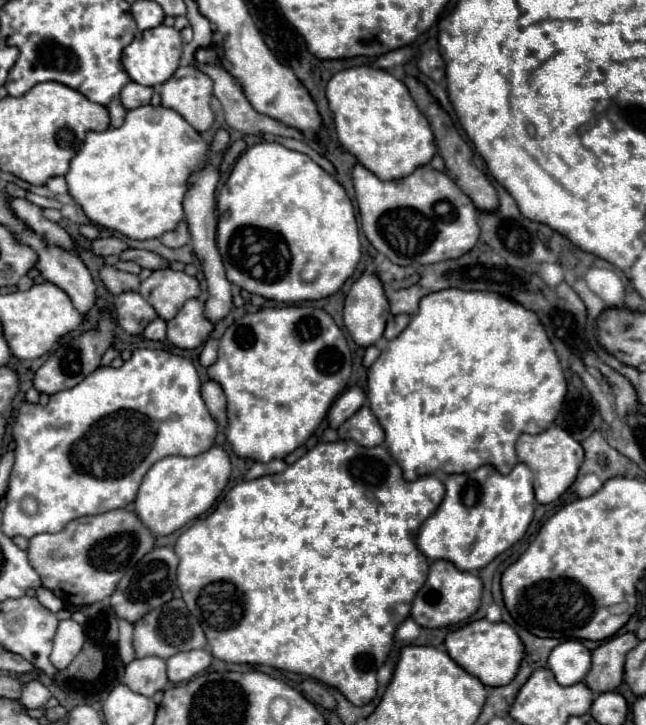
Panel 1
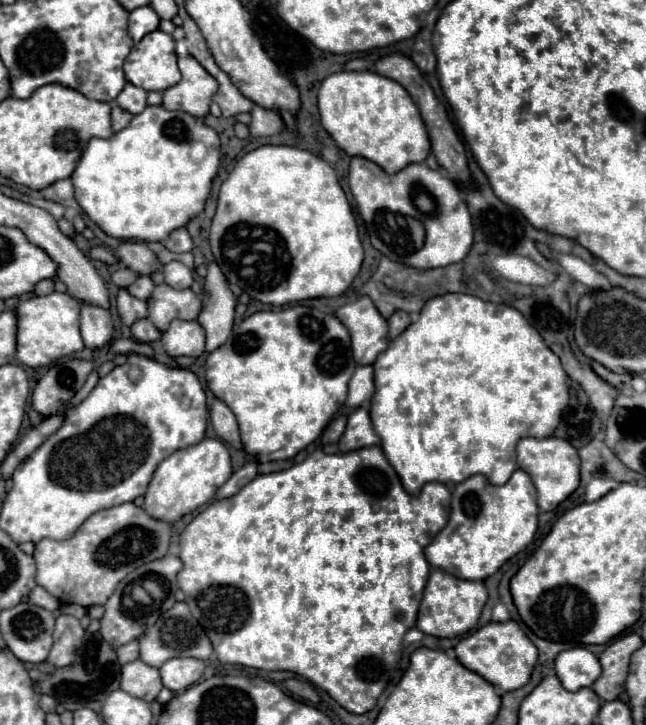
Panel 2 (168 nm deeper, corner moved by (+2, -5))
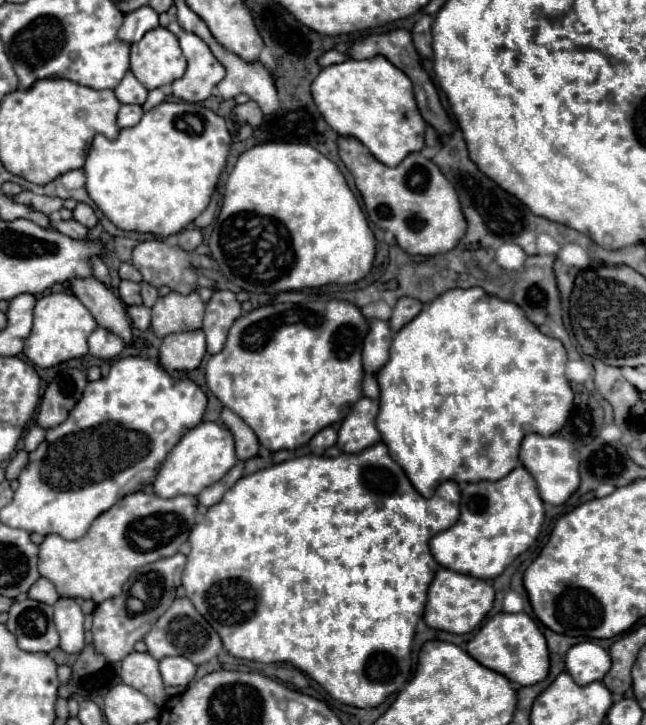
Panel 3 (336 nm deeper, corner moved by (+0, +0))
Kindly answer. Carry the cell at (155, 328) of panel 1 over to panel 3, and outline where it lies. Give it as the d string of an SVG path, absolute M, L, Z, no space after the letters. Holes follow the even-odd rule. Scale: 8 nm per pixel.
M129 306L127 314L129 314L129 318L131 318L131 322L133 322L133 326L137 330L143 332L143 330L149 328L149 324L151 324L151 310L147 306Z

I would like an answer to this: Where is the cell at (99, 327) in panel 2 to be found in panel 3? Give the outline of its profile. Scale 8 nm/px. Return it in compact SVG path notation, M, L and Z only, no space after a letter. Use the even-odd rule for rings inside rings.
M97 326L89 336L89 354L97 358L115 358L125 348L125 342L111 330Z

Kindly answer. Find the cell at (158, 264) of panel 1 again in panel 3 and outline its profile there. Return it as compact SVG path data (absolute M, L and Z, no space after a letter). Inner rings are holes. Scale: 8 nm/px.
M55 220L55 230L59 230L61 234L73 238L73 240L85 240L89 236L89 228L85 228L83 224L79 224L77 220Z

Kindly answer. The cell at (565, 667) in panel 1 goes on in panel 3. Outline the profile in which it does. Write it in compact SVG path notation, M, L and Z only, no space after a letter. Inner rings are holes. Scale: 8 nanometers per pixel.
M581 642L567 650L565 668L577 684L589 684L601 680L603 674L611 668L611 658L607 650L593 642Z

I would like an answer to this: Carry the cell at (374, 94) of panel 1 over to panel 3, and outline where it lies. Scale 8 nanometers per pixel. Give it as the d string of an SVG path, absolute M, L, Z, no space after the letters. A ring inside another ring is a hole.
M375 56L371 60L347 60L341 64L327 66L319 72L315 82L311 84L311 94L313 100L323 114L325 122L343 138L357 138L361 144L369 148L369 152L383 162L385 166L397 166L403 162L403 158L411 152L419 152L425 146L425 120L421 118L415 98L413 98L413 88L411 80L395 68L391 62L387 62L383 56Z

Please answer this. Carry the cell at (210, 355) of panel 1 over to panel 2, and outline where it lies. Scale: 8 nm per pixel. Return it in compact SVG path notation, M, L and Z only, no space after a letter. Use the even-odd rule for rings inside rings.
M211 263L209 273L205 277L203 309L197 317L199 325L205 329L207 335L207 343L205 343L207 353L215 351L217 347L221 347L221 343L225 343L225 339L229 339L233 331L235 305L237 299L229 291L221 269L217 267L217 263Z

